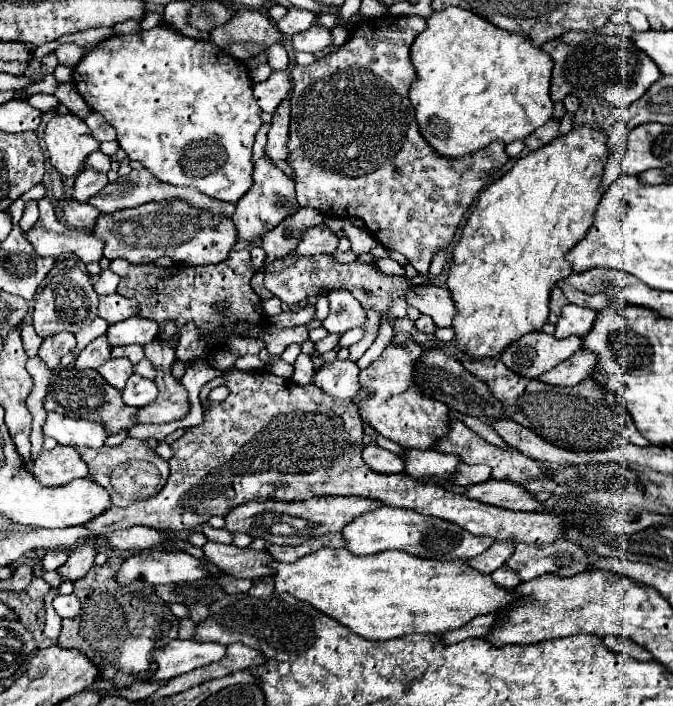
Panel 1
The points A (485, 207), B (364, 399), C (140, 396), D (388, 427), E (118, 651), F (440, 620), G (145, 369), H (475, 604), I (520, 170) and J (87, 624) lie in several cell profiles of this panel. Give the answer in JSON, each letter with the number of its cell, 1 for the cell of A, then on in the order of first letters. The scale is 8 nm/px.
{"A":1,"B":2,"C":3,"D":2,"E":4,"F":5,"G":6,"H":5,"I":1,"J":4}

